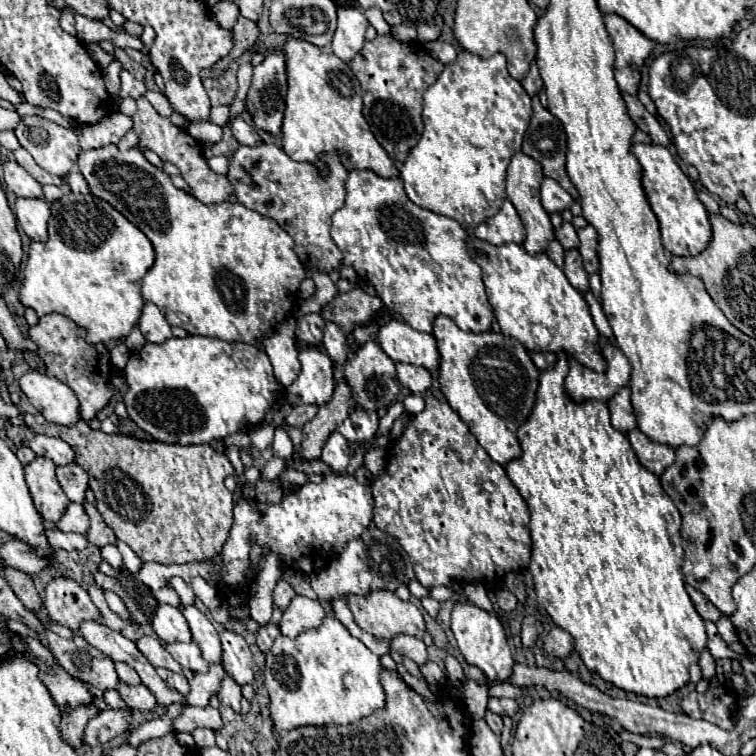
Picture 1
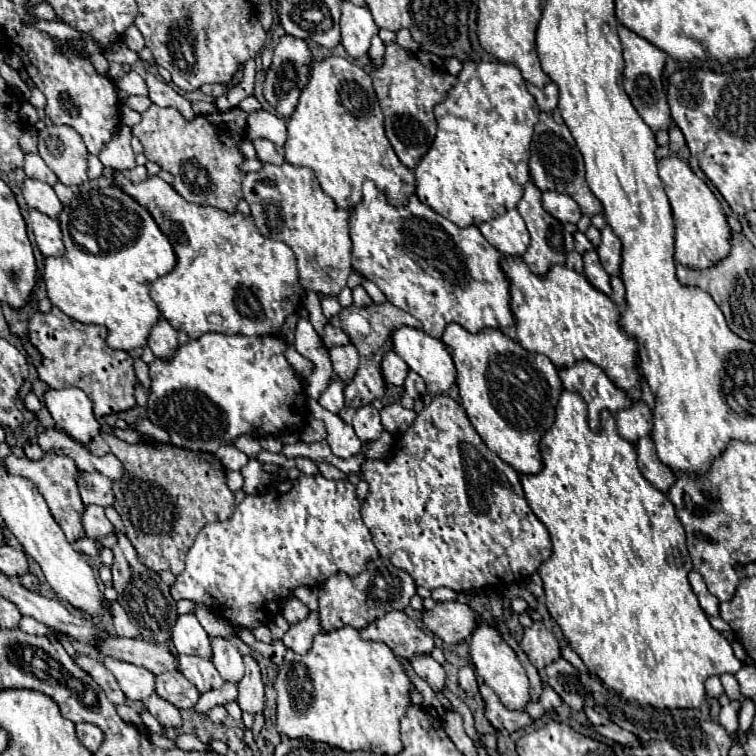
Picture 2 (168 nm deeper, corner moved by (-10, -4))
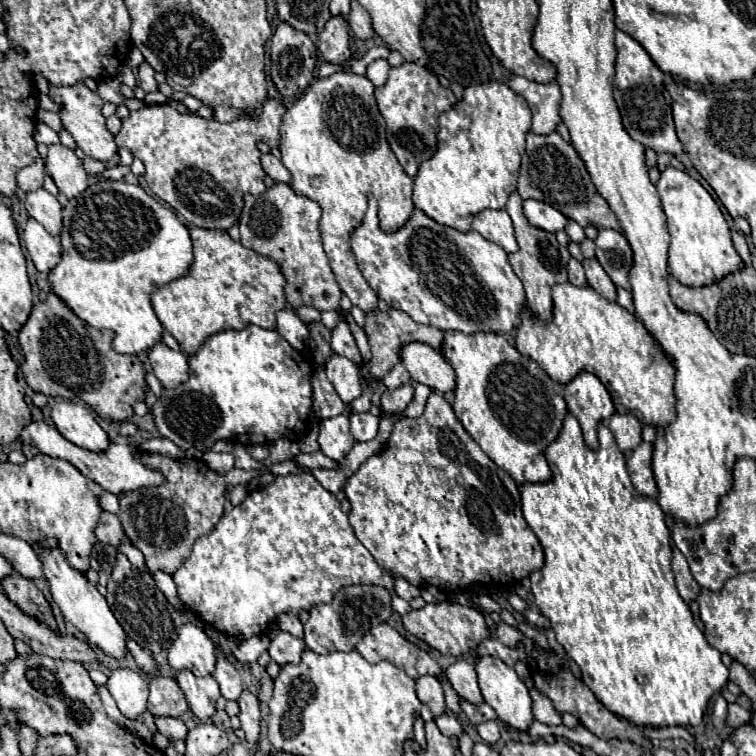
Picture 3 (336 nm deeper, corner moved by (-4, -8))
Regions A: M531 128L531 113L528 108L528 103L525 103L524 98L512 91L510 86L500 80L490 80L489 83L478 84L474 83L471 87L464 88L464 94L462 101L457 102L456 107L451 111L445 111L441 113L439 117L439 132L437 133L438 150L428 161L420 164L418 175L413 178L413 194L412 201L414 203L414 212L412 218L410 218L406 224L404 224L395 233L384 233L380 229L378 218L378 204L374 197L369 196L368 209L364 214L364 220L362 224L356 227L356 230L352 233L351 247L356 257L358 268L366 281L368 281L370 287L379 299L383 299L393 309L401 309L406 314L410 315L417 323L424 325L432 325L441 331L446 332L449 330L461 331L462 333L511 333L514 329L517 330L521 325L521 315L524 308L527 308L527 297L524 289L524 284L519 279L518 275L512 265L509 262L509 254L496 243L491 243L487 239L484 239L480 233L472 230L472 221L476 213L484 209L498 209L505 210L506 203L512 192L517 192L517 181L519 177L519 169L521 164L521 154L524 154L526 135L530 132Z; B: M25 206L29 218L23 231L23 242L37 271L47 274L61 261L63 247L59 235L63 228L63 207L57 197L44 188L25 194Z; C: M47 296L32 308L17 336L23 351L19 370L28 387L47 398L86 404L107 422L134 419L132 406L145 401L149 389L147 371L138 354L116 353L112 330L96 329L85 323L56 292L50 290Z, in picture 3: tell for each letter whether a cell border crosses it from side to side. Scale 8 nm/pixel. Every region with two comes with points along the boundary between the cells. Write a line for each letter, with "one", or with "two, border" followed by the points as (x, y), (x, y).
A: two, border (414, 208), (419, 208), (430, 218), (446, 226), (451, 226), (461, 231), (471, 230)
B: two, border (29, 218), (37, 220), (51, 234), (58, 237)
C: one

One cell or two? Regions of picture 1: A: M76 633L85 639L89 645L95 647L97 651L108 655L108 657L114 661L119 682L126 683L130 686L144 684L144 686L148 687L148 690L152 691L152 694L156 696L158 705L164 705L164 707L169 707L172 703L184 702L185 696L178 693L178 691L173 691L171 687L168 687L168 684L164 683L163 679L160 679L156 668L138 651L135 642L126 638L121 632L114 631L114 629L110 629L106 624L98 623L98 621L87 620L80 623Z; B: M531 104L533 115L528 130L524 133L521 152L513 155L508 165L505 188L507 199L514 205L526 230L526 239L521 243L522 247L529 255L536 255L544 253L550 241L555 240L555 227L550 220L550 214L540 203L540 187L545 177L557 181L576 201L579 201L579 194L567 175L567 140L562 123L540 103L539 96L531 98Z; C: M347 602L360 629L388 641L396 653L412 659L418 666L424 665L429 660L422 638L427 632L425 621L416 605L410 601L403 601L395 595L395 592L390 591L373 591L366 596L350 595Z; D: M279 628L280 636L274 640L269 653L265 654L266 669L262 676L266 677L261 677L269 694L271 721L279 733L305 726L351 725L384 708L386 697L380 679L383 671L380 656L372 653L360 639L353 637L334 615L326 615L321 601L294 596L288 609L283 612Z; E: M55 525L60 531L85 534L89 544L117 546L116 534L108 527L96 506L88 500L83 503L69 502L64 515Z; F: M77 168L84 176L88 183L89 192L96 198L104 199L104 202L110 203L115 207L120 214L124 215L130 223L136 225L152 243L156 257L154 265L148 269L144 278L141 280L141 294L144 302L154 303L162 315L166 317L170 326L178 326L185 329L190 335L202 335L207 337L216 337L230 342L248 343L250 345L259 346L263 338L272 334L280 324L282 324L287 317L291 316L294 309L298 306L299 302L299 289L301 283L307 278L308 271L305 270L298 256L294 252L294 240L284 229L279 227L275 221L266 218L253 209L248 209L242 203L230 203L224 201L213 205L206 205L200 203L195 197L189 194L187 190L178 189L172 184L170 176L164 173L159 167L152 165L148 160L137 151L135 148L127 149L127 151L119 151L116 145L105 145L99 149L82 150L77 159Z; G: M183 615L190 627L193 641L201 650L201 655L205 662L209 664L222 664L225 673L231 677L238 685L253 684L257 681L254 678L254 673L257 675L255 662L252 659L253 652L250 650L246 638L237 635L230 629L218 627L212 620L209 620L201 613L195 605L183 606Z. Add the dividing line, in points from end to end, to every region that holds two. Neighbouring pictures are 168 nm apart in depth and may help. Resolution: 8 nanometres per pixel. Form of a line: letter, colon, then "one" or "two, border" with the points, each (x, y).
A: two, border (115, 664), (118, 661), (126, 662), (135, 670), (142, 683)
B: two, border (521, 152), (523, 151), (531, 156), (539, 164), (545, 176)
C: two, border (422, 639), (411, 634), (400, 633), (389, 642)
D: two, border (327, 616), (318, 626), (307, 628), (293, 638), (280, 634)
E: two, border (83, 503), (90, 522), (87, 531), (84, 533)
F: one
G: two, border (219, 629), (221, 646), (222, 663)

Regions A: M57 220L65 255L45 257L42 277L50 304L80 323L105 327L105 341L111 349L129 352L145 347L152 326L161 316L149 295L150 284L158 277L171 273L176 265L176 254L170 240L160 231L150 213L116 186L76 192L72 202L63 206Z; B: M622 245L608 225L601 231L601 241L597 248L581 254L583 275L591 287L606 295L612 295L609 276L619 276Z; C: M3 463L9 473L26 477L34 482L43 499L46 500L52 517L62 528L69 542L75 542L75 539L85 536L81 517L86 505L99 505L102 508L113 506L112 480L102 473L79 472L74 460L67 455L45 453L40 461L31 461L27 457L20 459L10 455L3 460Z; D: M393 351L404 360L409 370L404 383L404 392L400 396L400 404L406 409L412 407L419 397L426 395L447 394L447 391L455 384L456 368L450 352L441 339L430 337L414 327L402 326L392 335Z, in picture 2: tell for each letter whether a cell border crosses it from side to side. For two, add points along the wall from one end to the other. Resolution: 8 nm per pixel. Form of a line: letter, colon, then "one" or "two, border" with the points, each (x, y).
A: one
B: two, border (595, 248), (601, 266), (609, 275)
C: two, border (79, 472), (75, 482), (79, 497), (84, 506)
D: two, border (409, 370), (413, 370), (423, 380), (428, 394)

